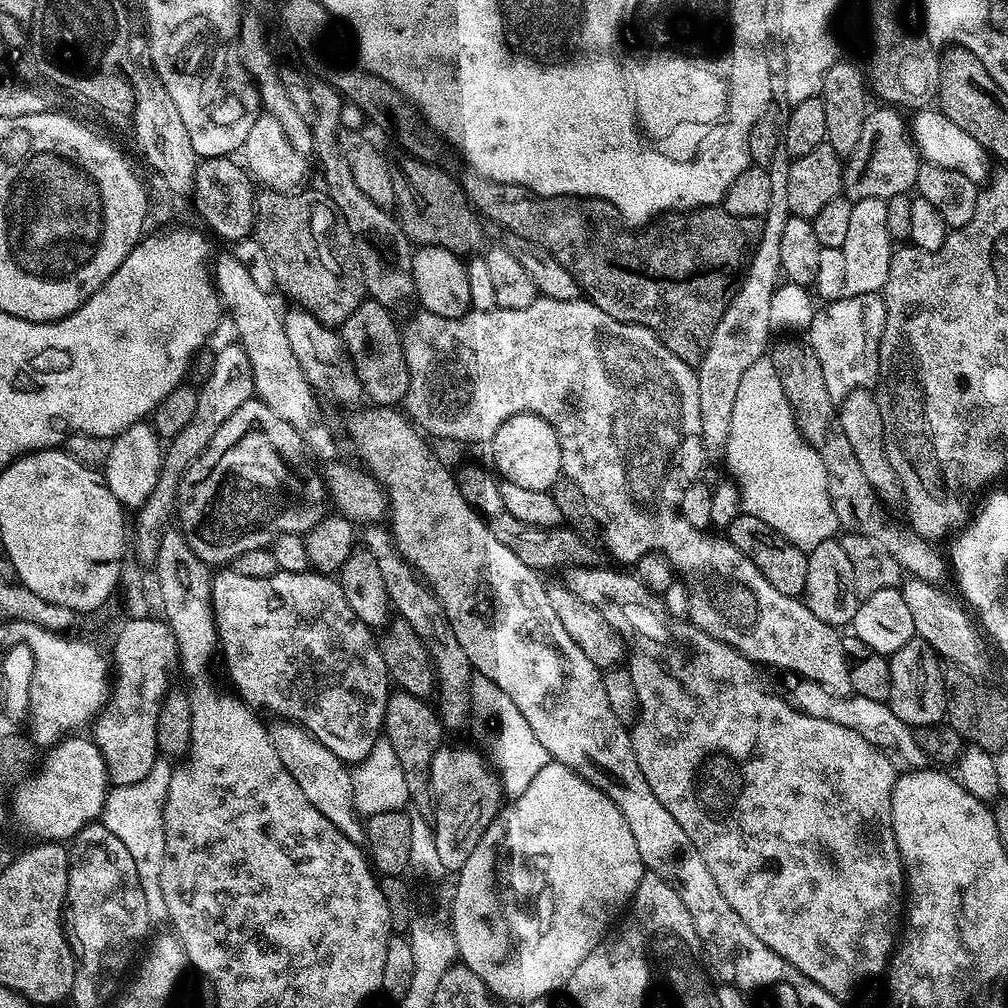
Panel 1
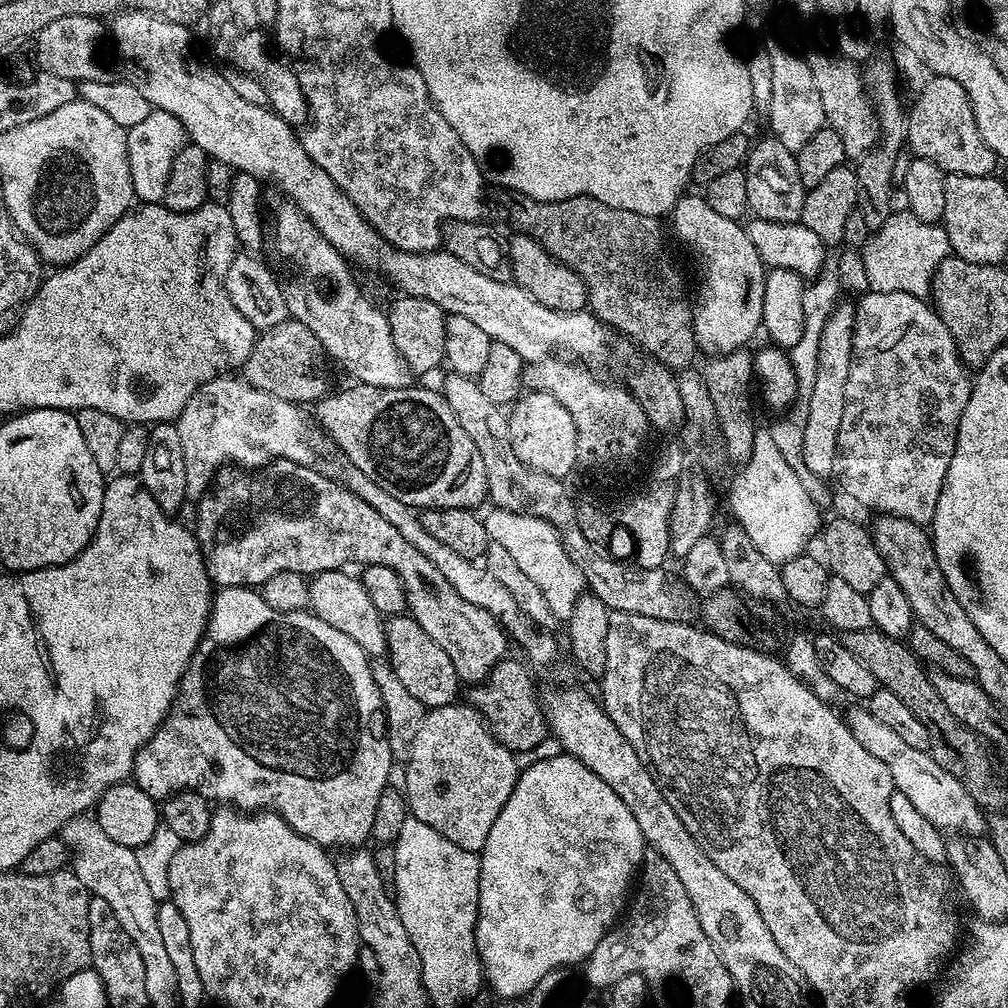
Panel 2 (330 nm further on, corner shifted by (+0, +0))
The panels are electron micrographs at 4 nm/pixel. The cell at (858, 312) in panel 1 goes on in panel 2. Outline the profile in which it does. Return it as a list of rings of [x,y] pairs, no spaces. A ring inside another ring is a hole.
[[[869,290],[859,297],[850,358],[850,378],[846,378],[846,406],[842,414],[842,430],[838,430],[834,473],[834,480],[840,483],[841,490],[850,499],[857,500],[864,508],[877,508],[875,511],[880,514],[901,516],[915,524],[931,525],[934,510],[938,506],[938,494],[942,494],[942,482],[946,478],[946,470],[950,470],[950,458],[954,458],[954,446],[962,410],[966,410],[966,402],[970,402],[973,377],[970,372],[968,376],[967,371],[969,372],[969,369],[960,358],[960,352],[956,348],[950,330],[927,299],[912,297],[906,293],[874,293]]]

